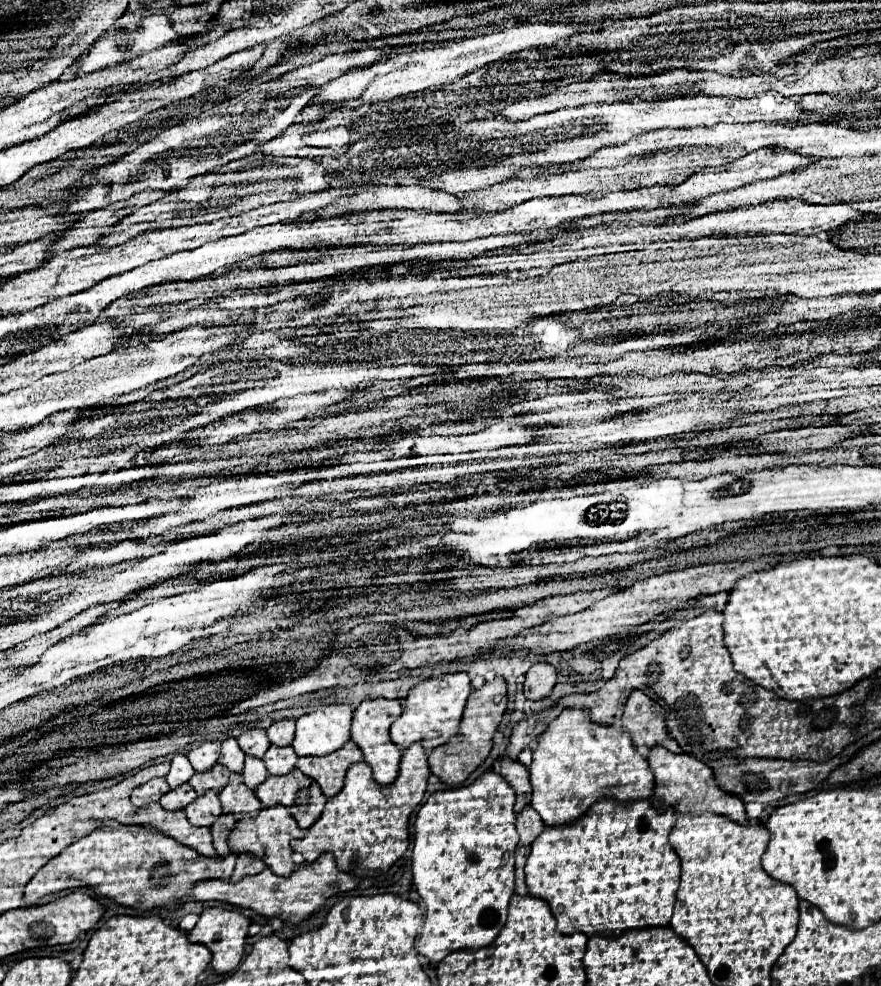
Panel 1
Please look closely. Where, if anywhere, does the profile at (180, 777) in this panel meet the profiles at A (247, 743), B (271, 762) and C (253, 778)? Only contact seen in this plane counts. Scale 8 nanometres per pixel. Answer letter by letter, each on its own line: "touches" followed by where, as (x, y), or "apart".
A: apart
B: apart
C: apart

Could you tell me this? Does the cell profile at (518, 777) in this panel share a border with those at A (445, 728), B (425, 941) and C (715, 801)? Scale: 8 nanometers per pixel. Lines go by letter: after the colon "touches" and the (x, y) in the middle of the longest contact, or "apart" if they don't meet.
A: apart
B: touches (511, 788)
C: apart

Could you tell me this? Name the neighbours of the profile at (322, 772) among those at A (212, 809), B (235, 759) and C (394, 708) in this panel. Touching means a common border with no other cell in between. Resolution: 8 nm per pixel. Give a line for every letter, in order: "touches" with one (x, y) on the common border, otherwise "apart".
A: apart
B: apart
C: touches (359, 748)

